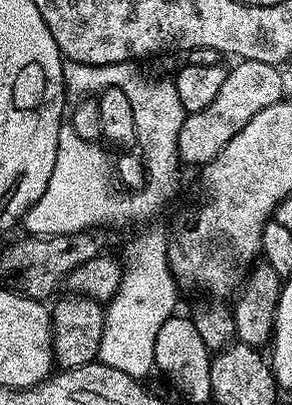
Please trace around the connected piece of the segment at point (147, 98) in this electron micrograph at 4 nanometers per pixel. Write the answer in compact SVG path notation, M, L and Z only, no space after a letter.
M67 61L63 68L63 80L65 93L71 99L74 97L74 100L99 95L110 87L116 87L122 90L130 98L130 102L132 103L134 118L136 119L136 144L139 145L146 144L146 136L150 138L150 132L144 134L146 130L150 130L150 126L158 126L158 132L160 132L160 124L164 124L164 126L166 124L178 124L178 126L182 126L182 122L178 122L178 116L185 116L186 113L182 102L178 98L176 85L171 79L147 80L136 68L139 67L131 61L107 64L102 67Z

